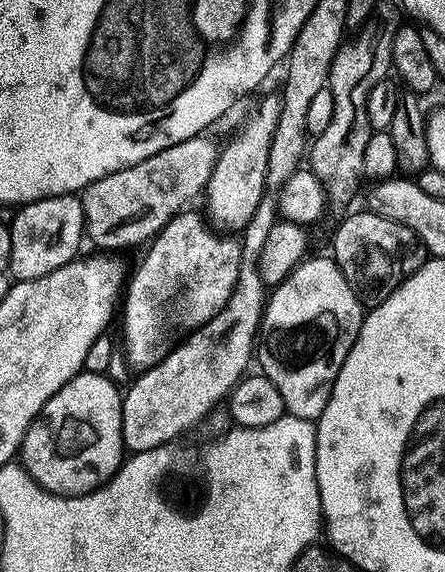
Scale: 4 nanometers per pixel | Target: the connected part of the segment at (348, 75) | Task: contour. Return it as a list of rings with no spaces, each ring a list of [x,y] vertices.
[[[368,22],[356,34],[360,35],[352,43],[351,40],[346,42],[335,54],[329,80],[333,93],[333,117],[325,133],[314,136],[309,147],[309,170],[321,181],[332,204],[347,203],[355,195],[359,175],[364,174],[362,162],[365,145],[372,134],[367,112],[369,93],[373,93],[373,85],[388,78],[392,70],[391,39],[395,35],[395,27],[392,24],[375,22]]]

